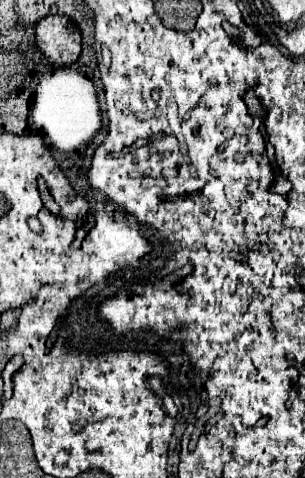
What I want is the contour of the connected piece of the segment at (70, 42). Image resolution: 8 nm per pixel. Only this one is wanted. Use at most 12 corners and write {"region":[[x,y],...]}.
{"region":[[66,16],[34,26],[36,46],[52,64],[80,56],[80,30]]}

